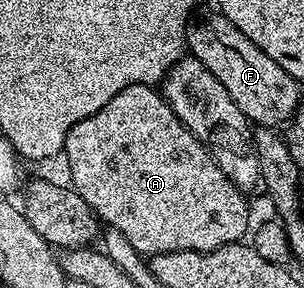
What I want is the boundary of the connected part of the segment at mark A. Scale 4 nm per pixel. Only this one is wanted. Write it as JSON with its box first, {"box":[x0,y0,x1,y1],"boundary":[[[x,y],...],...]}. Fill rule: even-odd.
{"box":[65,85,251,257],"boundary":[[[128,85],[128,89],[120,89],[104,109],[72,125],[66,138],[65,159],[74,191],[88,201],[106,227],[124,233],[132,248],[143,257],[169,251],[211,251],[247,238],[251,226],[247,196],[223,173],[220,165],[216,165],[209,151],[184,126],[180,117],[172,113],[157,86]]]}

